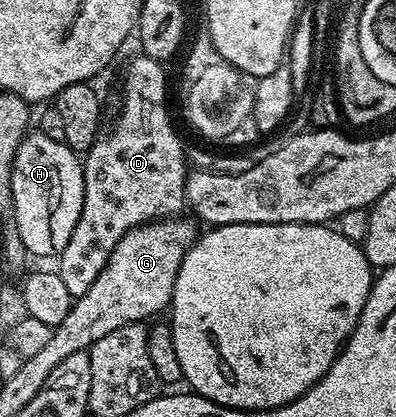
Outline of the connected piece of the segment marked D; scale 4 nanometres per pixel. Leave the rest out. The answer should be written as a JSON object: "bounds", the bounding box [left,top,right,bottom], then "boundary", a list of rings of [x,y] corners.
{"bounds":[58,57,190,299],"boundary":[[[137,57],[124,70],[120,111],[112,131],[101,133],[82,158],[82,212],[70,236],[70,244],[58,255],[58,273],[73,299],[83,296],[90,284],[98,280],[126,232],[147,222],[175,218],[186,206],[184,182],[190,170],[186,165],[186,146],[180,143],[168,111],[166,66],[156,59]]]}

